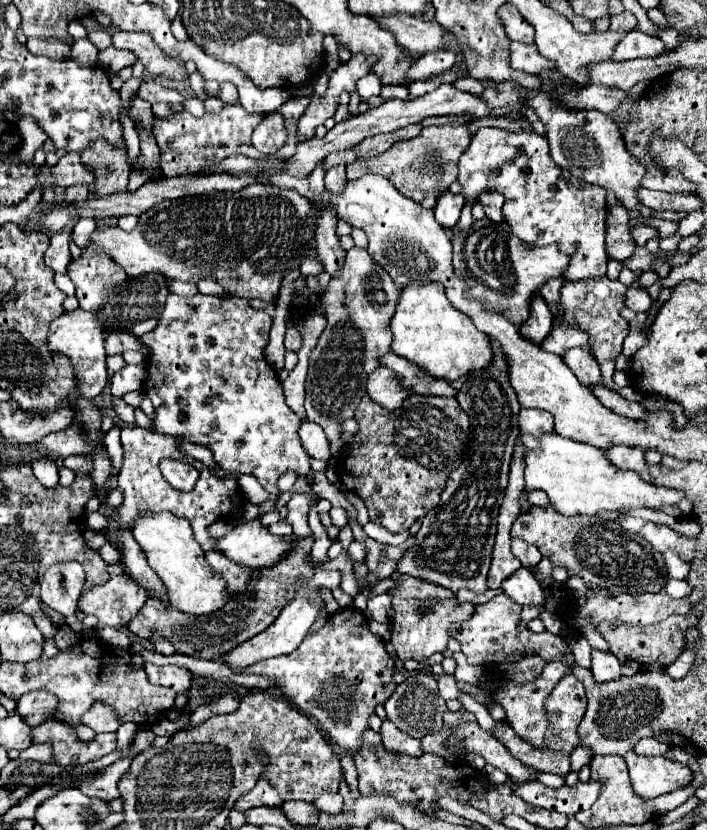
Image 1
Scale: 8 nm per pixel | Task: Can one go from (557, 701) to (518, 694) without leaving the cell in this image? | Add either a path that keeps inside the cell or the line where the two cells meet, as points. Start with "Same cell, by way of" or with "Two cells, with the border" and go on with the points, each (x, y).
Two cells, with the border (546, 740), (548, 721), (546, 720), (544, 706), (545, 699), (555, 688), (555, 685), (564, 677), (564, 674), (571, 673)

